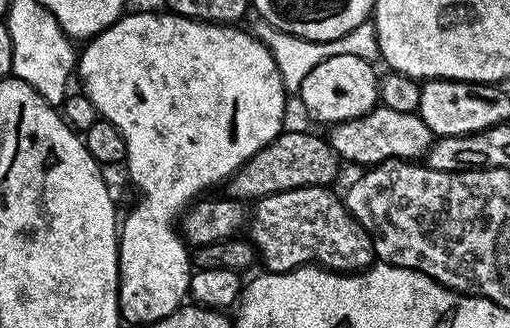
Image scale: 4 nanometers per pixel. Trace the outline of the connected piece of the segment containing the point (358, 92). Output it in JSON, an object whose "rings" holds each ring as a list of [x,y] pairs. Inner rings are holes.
{"rings":[[[338,54],[329,56],[301,84],[297,92],[297,98],[303,101],[303,106],[319,122],[334,124],[353,120],[357,116],[365,116],[369,111],[374,110],[379,102],[379,78],[368,59],[361,56],[349,56]]]}

